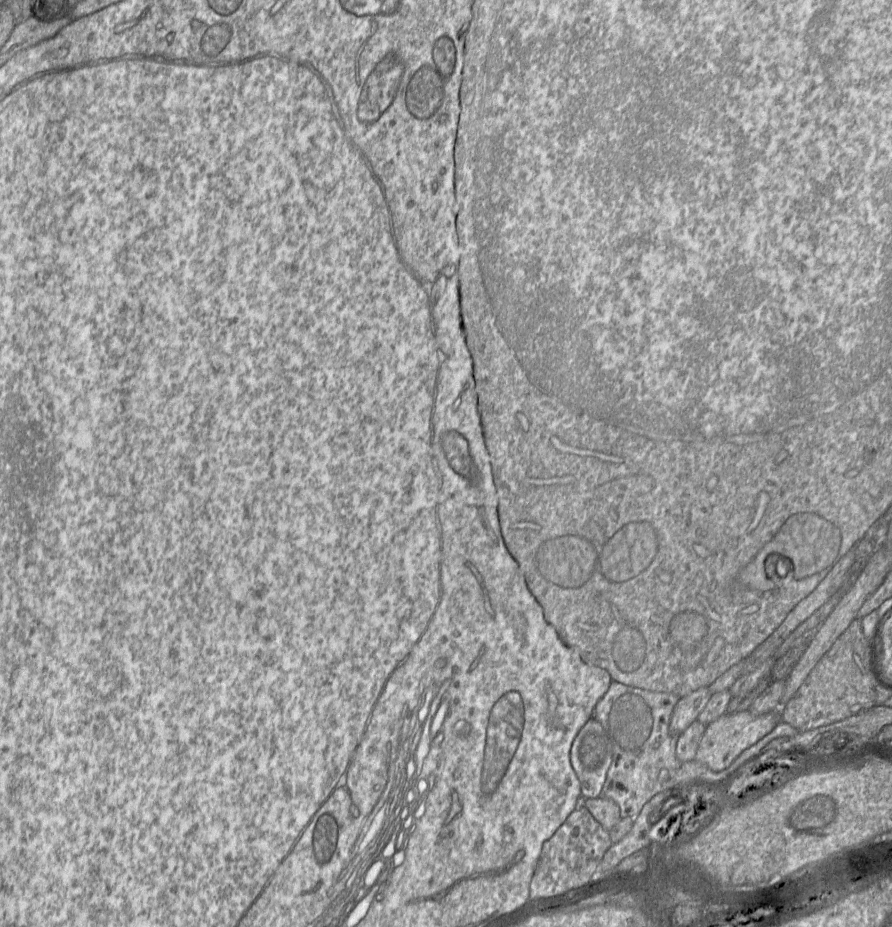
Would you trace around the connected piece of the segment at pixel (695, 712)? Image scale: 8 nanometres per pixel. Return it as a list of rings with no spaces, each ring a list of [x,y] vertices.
[[[701,687],[681,697],[671,716],[670,733],[673,736],[679,736],[692,722],[697,720],[711,695],[708,687]]]

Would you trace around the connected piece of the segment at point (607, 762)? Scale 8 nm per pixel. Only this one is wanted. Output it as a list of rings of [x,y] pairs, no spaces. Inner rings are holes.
[[[594,717],[574,738],[570,762],[581,784],[581,797],[600,797],[612,762],[612,743],[604,727]]]

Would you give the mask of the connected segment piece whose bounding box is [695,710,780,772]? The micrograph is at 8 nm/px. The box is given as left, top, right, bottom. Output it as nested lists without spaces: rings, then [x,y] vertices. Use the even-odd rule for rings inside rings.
[[[750,710],[732,714],[725,713],[706,726],[698,745],[695,760],[713,771],[722,771],[728,768],[745,749],[770,733],[779,721],[778,710],[761,715],[755,715]]]

